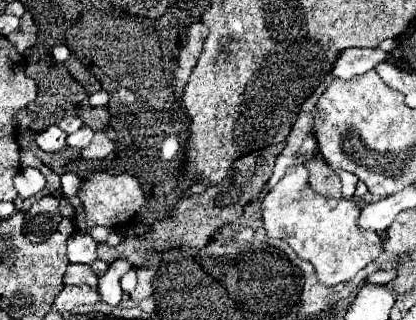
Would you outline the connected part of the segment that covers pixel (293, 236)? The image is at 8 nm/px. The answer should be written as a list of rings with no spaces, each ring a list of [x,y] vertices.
[[[303,163],[291,165],[283,179],[269,191],[261,203],[261,219],[269,237],[287,241],[295,253],[315,265],[317,277],[325,285],[349,281],[371,259],[381,253],[381,239],[377,233],[363,233],[357,229],[359,207],[347,199],[325,199],[309,185],[309,171]]]

